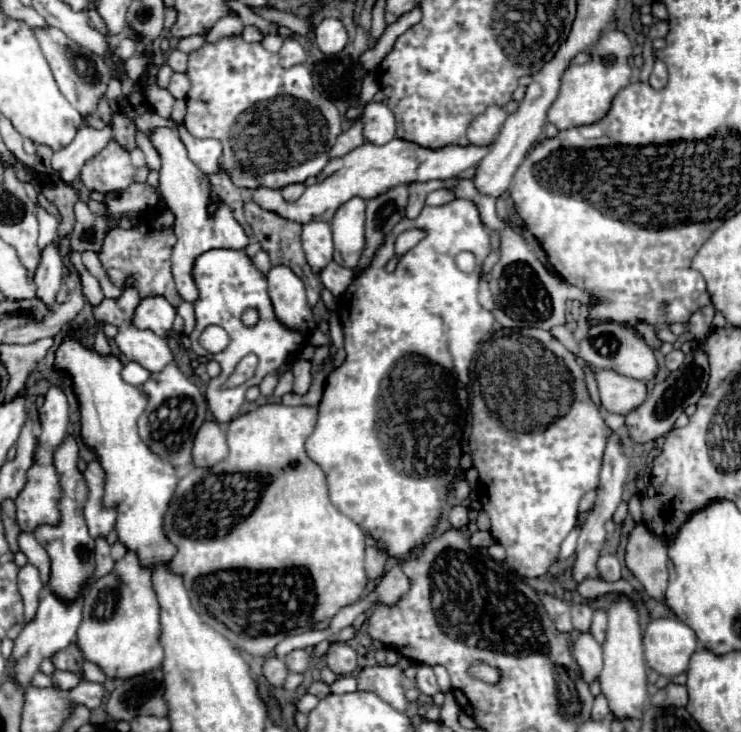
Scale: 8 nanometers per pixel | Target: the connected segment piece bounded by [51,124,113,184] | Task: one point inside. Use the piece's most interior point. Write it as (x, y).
(89, 141)

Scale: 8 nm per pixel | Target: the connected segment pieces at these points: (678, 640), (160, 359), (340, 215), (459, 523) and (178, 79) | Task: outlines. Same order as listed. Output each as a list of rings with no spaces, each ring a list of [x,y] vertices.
[[[657,618],[645,628],[643,646],[647,666],[673,678],[687,670],[689,658],[697,648],[697,636],[677,618]]]
[[[133,324],[119,328],[115,344],[127,360],[141,364],[149,372],[159,372],[173,362],[173,354],[163,336],[151,330],[139,330]]]
[[[359,196],[347,200],[347,204],[341,204],[331,220],[335,250],[341,254],[345,268],[355,268],[355,264],[361,258],[365,244],[363,224],[365,200],[359,200]]]
[[[461,504],[453,506],[451,512],[449,512],[449,522],[453,524],[453,528],[463,528],[463,526],[467,526],[467,510],[465,510]]]
[[[173,74],[171,76],[171,84],[169,84],[169,92],[175,96],[175,98],[185,98],[187,96],[187,92],[189,92],[189,88],[191,88],[191,82],[189,82],[189,78],[185,76],[185,74]]]

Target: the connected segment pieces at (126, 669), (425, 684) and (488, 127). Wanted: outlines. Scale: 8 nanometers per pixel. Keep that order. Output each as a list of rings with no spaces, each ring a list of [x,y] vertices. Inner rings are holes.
[[[127,552],[115,562],[113,572],[95,580],[85,594],[83,622],[77,644],[83,656],[103,668],[109,678],[131,678],[161,668],[163,644],[159,640],[159,602],[153,590],[153,568],[143,566],[137,552]]]
[[[417,664],[417,688],[427,694],[427,696],[433,696],[439,686],[437,686],[437,680],[435,680],[435,674],[433,674],[433,668],[429,664]]]
[[[499,106],[487,108],[483,114],[475,116],[475,120],[469,124],[467,138],[471,140],[471,144],[477,144],[477,146],[491,144],[497,138],[499,128],[503,126],[505,118],[507,114]]]

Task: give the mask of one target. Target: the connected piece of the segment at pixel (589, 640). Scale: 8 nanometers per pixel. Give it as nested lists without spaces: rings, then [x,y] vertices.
[[[581,632],[573,644],[573,656],[579,664],[581,676],[585,682],[593,682],[601,668],[603,668],[603,650],[601,644],[589,634],[589,632]]]

